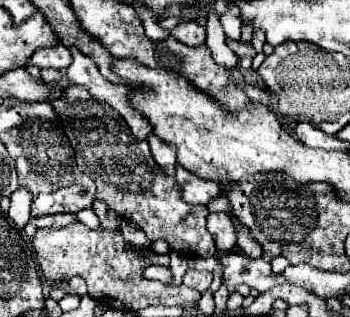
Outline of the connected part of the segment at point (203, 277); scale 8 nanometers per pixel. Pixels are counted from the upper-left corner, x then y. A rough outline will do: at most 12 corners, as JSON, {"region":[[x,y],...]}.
{"region":[[190,269],[184,285],[204,293],[210,289],[212,273]]}

